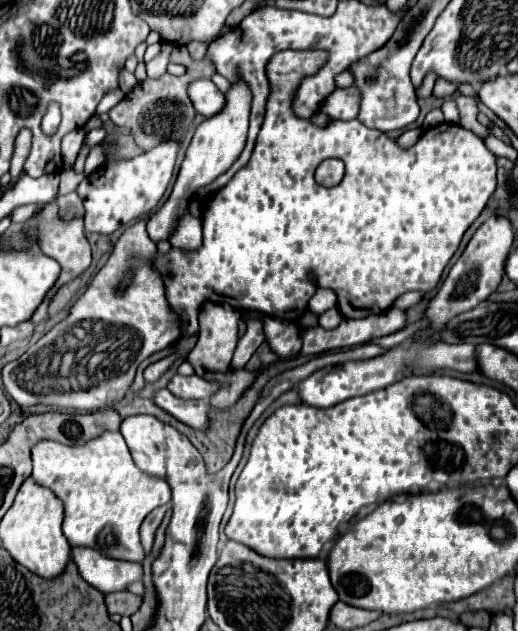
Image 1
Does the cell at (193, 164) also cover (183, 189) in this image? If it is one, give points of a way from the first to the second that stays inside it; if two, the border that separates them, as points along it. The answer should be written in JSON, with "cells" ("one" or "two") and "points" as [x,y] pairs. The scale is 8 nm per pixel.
{"cells":"one","points":[[188,177]]}

